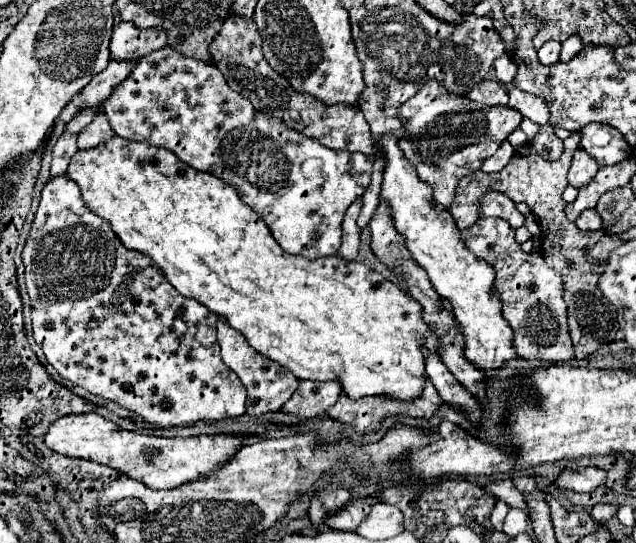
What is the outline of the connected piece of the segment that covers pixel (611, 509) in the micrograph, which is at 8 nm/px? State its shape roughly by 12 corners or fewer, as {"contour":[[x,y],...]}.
{"contour":[[595,505],[589,515],[605,523],[617,513],[617,505]]}

